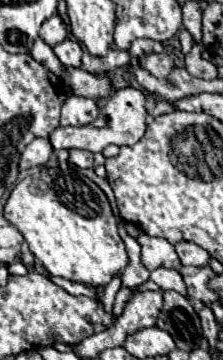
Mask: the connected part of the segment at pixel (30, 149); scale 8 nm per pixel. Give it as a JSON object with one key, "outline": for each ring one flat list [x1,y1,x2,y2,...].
{"outline":[[35,138,21,154,21,168,25,170,25,168,41,166,51,158,51,154,53,154,51,142,47,138]]}

